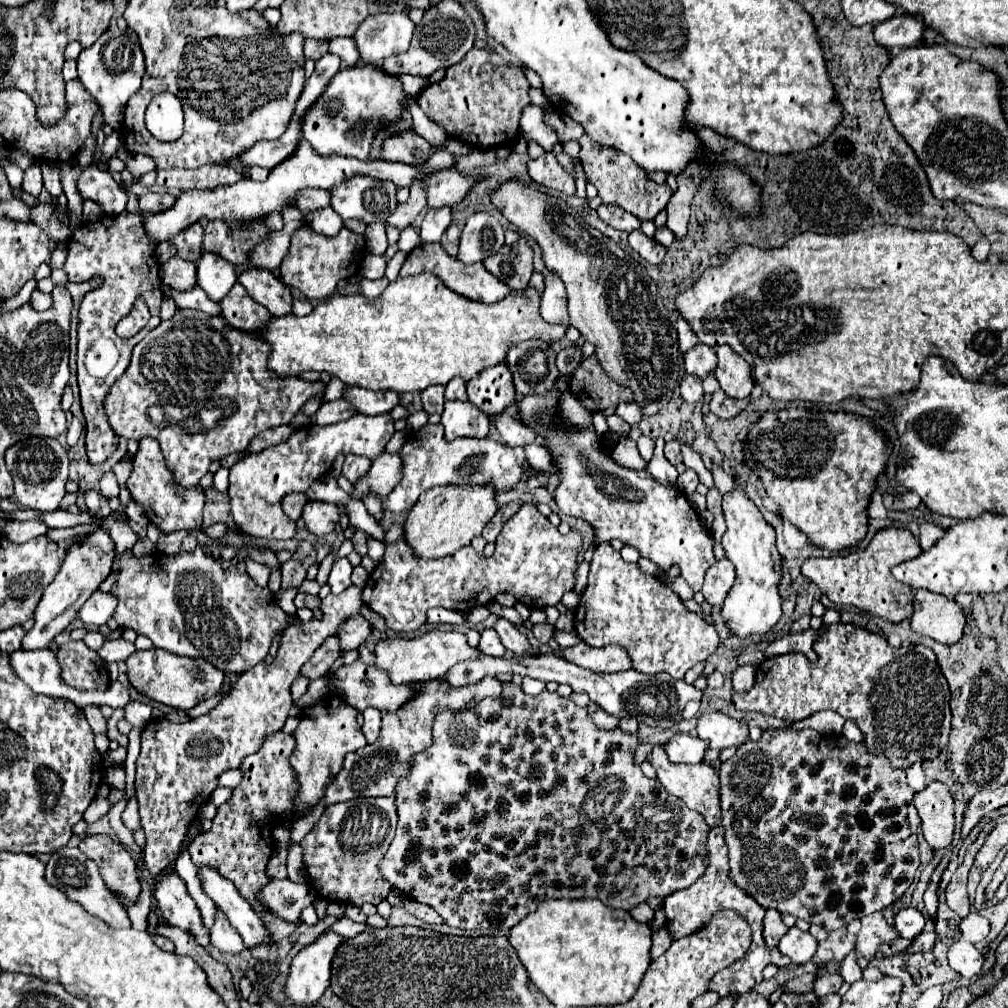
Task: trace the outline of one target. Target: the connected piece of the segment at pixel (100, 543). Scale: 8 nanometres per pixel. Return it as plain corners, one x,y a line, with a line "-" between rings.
103,528
93,530
91,534
83,532
83,544
75,544
75,548
67,550
67,556
55,576
55,580
45,588
37,608
35,608
35,624
23,638
23,650
39,650
49,648
53,638
63,632
75,618
83,602
99,588
99,584
111,574
113,560
117,556
115,542
111,540
109,532

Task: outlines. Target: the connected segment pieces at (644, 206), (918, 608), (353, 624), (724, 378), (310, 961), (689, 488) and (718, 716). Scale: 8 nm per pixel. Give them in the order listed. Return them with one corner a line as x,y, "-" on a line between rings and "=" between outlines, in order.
587,134
581,136
579,144
581,144
579,160
581,160
583,168
585,168
587,180
597,188
603,204
617,204
623,210
637,216
639,220
653,220
665,208
667,200
673,194
667,184
653,182
651,178
647,178
647,172
643,168
639,168
629,156
622,152
619,152
619,154
613,152
611,154
609,148
593,142
=
915,590
913,606
915,612
911,616
911,628
915,632
941,644
955,644
961,640
967,616
953,598
929,590
=
361,614
349,616
347,620
343,620
343,624
339,624
339,632
337,632
341,652
359,648
369,638
369,634
371,634
371,624
=
727,344
717,348
717,356
719,364
715,376
723,392
731,398
749,398
753,390
751,366
739,354
735,354
=
327,930
293,958
285,994
299,1006
317,1002
329,986
331,962
339,944
343,944
343,936
335,934
333,930
=
685,470
683,474
679,474
677,484
679,484
679,488
683,488
685,494
693,494
697,484
699,484
699,480
697,480
697,474
693,470
=
723,712
703,714
697,722
697,734
703,740
709,740
709,748
723,750
727,746
741,746
747,738
747,724
735,720

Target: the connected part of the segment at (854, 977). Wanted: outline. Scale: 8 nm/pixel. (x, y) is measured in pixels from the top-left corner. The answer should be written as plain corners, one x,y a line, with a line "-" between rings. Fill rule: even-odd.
851,952
843,962
841,962
841,976
845,978
847,984
853,984
863,978
863,970
857,966
857,952

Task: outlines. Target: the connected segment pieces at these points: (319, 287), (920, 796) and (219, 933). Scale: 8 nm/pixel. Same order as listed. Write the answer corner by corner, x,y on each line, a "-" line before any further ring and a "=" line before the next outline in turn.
305,224
293,232
291,246
289,246
287,256
283,258
279,274
287,286
299,288
305,298
309,298
309,300
327,298
335,290
335,286
341,278
349,278
351,274
355,274
359,270
359,268
349,268
349,266
351,264
357,266
357,262
361,260
363,254
365,254
363,236
359,236
347,228
341,228
337,236
327,238
317,232
311,232
311,228
307,228
307,224
=
931,782
925,790
915,794
915,806
927,844
933,850
947,848
955,830
953,796
949,788
943,782
=
219,908
215,912
215,922
211,926
211,944
215,948
219,948
221,952
231,952
231,954
245,950
245,944
243,944
239,932
235,932
235,928
229,924
227,916
223,916
223,912

